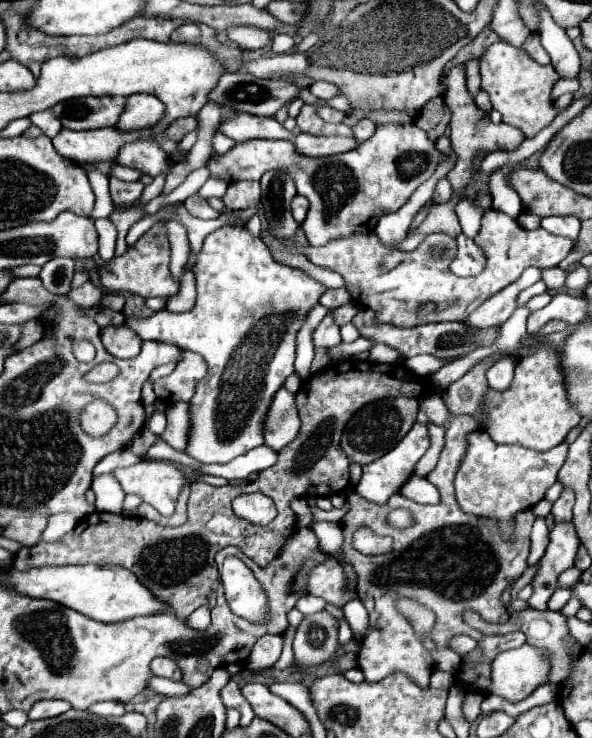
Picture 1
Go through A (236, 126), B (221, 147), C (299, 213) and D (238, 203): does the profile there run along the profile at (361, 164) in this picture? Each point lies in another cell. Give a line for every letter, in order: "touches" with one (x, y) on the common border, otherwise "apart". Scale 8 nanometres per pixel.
A: touches (264, 139)
B: touches (226, 152)
C: touches (308, 206)
D: touches (243, 180)

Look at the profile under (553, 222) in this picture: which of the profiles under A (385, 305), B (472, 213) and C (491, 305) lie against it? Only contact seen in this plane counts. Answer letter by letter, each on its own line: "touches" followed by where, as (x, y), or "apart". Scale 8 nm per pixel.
A: touches (558, 234)
B: apart
C: apart

